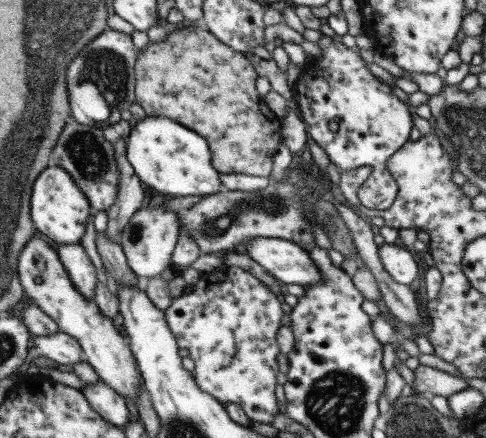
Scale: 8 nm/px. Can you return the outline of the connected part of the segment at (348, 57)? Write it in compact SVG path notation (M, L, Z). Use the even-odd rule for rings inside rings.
M324 35L316 44L323 50L321 59L317 61L317 65L301 67L297 84L289 89L289 98L296 98L301 115L307 123L308 133L325 151L330 160L329 163L337 168L338 174L361 168L361 166L372 168L369 176L357 189L357 198L362 208L383 211L391 206L397 192L396 182L386 173L385 162L409 140L409 131L414 127L410 110L397 91L371 75L369 69L365 67L365 62L357 55L357 51L346 48L339 40L333 42L331 38Z

